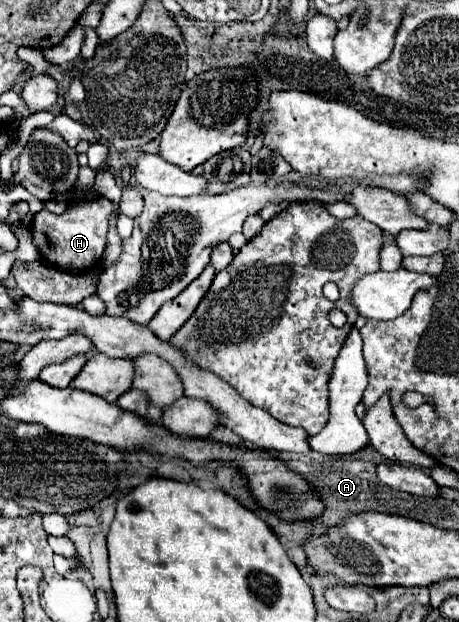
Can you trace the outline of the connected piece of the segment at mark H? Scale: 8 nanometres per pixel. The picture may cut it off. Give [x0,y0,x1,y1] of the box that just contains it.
[30,196,118,272]

